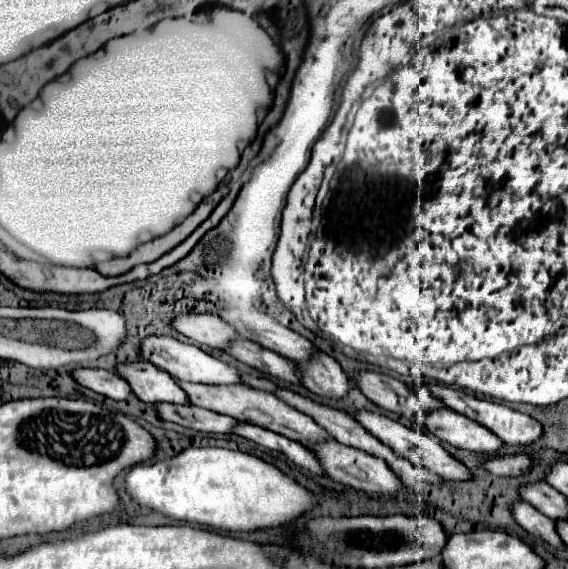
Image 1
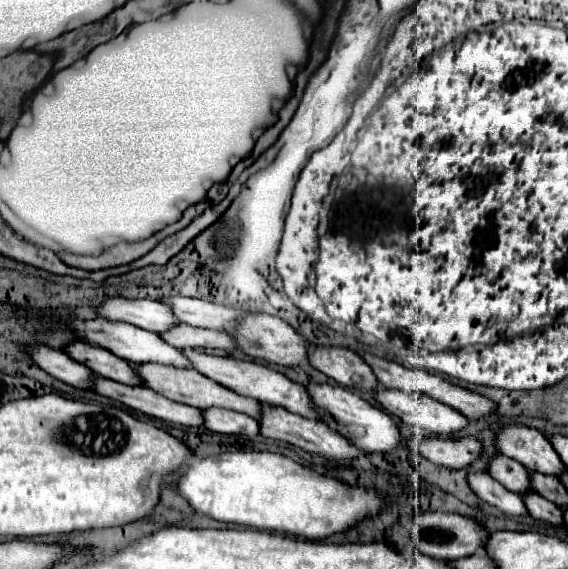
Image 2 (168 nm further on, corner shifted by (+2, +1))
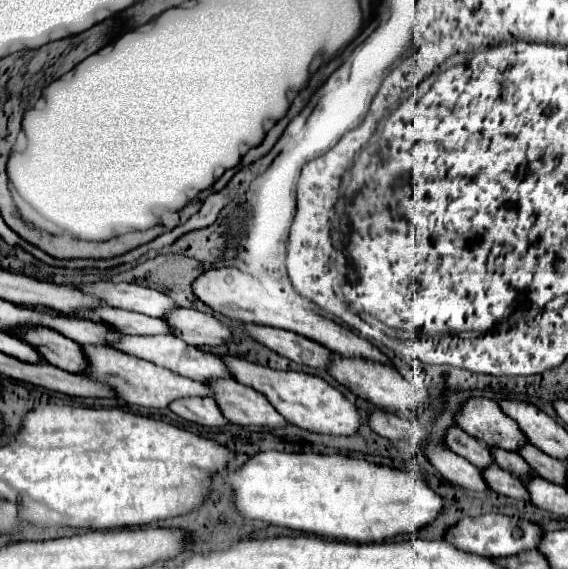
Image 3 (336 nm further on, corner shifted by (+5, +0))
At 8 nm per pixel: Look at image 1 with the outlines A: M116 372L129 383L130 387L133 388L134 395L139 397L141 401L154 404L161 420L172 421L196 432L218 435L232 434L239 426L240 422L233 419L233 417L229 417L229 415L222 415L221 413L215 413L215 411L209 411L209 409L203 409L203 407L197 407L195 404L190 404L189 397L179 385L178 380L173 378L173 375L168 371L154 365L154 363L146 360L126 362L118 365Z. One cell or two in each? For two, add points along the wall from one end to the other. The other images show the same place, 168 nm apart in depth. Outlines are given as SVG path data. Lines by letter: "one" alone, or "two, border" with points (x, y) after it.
A: two, border (154, 404), (156, 402), (189, 404)

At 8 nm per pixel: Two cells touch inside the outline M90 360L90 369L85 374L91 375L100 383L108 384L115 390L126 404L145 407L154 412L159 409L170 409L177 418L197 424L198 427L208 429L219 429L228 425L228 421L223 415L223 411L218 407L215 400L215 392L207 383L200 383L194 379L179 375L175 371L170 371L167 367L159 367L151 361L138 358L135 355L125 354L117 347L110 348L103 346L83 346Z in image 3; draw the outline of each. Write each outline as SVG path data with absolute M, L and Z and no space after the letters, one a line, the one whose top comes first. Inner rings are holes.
M83 346L90 360L90 369L85 374L91 375L100 383L108 384L115 390L126 404L145 407L154 412L159 409L166 409L171 406L176 399L182 398L215 398L215 392L207 383L200 383L194 379L179 375L175 371L170 371L167 367L159 367L151 361L138 358L135 355L125 354L117 347L110 348L103 346Z
M182 398L172 402L170 409L177 418L197 424L198 427L208 429L219 429L228 425L223 411L218 407L215 398Z

